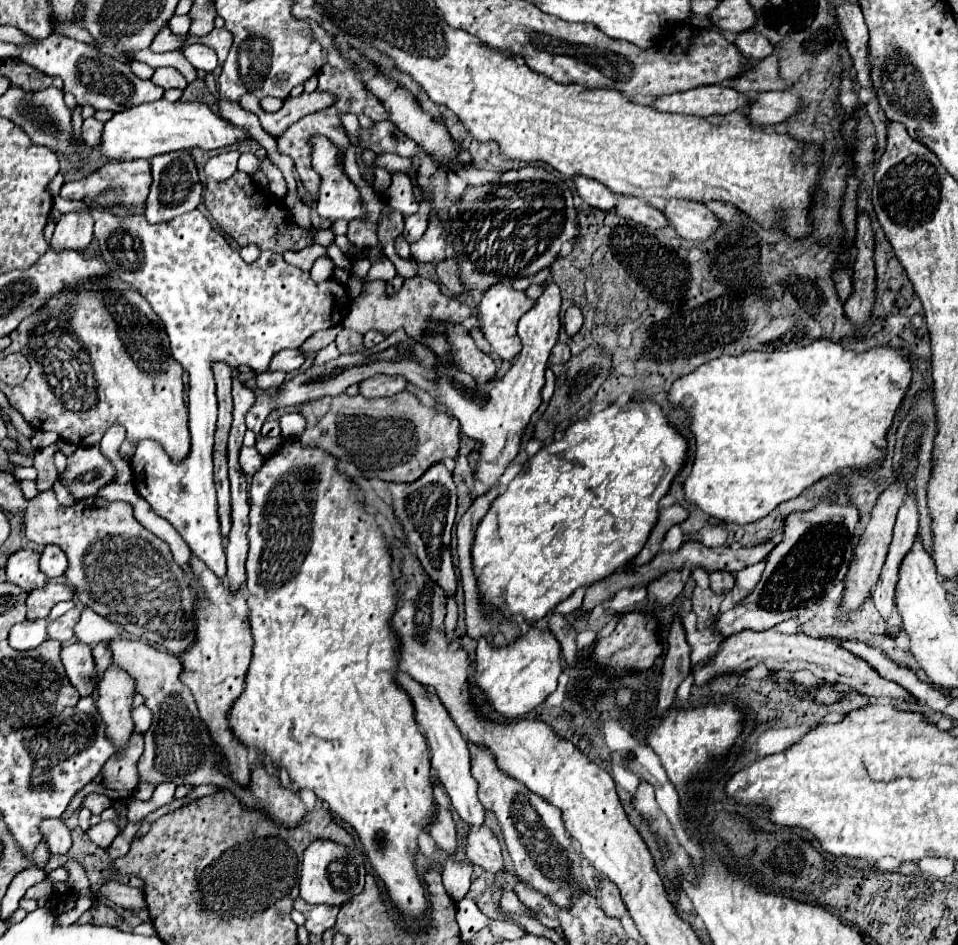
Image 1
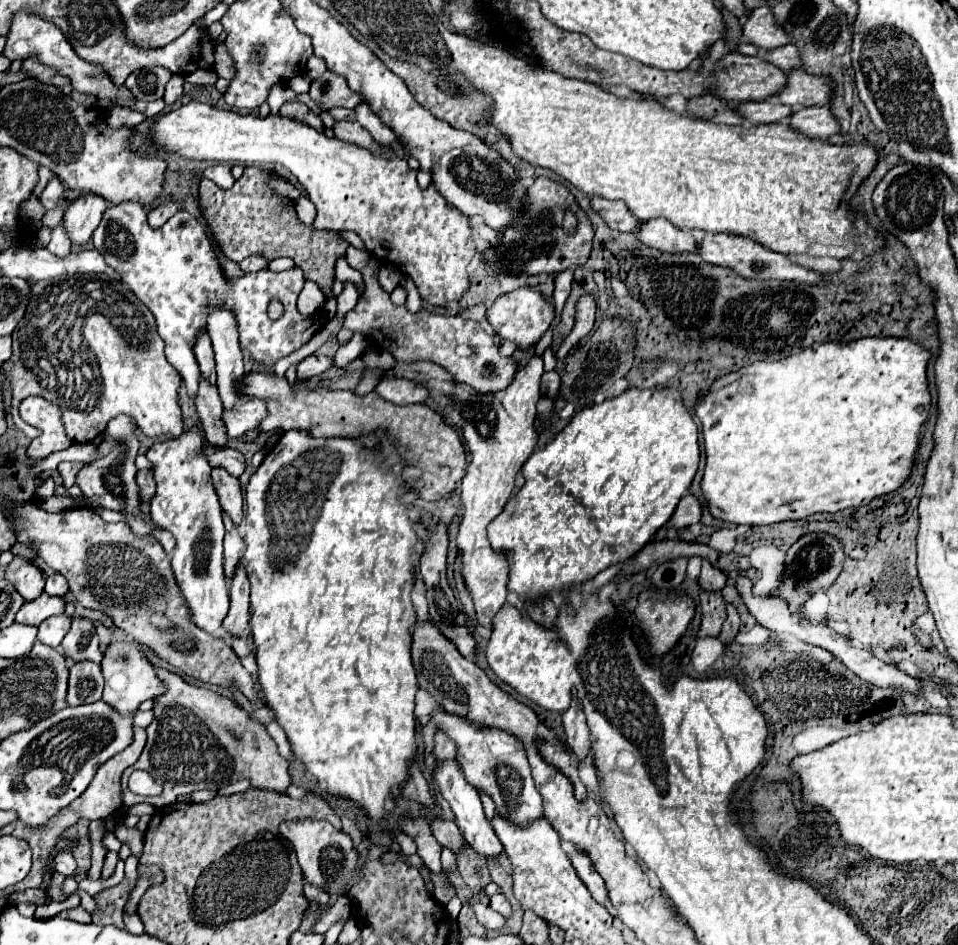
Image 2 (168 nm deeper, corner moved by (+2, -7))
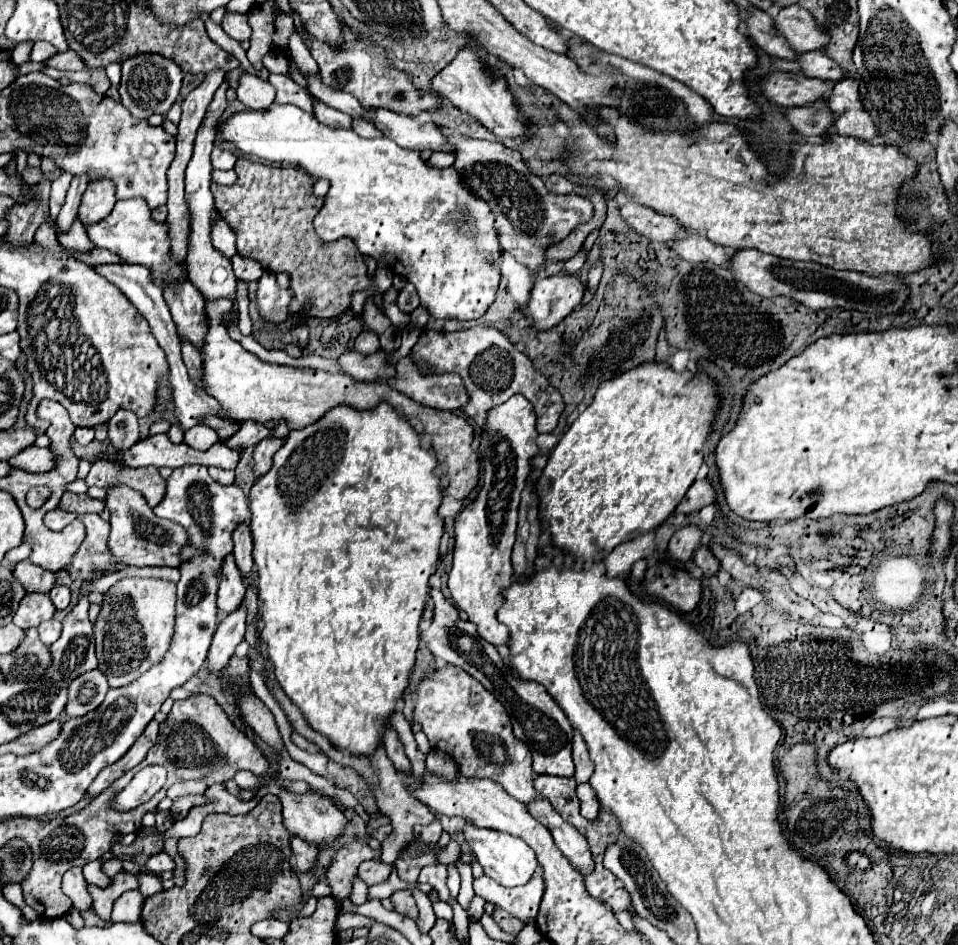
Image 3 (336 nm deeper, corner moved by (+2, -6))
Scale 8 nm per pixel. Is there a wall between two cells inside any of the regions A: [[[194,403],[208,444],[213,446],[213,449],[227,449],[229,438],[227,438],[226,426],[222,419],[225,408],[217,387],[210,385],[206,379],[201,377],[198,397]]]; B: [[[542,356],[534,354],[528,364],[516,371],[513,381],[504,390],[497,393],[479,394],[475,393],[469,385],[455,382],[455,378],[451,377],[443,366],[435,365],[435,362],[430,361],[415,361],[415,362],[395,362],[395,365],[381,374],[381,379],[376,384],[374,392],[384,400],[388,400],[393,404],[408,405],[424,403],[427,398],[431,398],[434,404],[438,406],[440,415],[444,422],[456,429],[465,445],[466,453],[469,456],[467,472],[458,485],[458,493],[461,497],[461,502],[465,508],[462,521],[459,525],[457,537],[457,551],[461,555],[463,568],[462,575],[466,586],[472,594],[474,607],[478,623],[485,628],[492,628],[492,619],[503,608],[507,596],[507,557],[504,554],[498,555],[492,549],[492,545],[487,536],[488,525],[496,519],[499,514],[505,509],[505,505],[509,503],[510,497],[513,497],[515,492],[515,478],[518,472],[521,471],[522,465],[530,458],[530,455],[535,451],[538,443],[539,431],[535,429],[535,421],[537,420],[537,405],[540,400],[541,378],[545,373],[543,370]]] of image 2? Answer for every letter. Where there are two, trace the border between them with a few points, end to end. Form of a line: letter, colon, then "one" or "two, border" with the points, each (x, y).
A: one
B: two, border (381, 378), (388, 376), (406, 377), (411, 381), (422, 384), (429, 396)

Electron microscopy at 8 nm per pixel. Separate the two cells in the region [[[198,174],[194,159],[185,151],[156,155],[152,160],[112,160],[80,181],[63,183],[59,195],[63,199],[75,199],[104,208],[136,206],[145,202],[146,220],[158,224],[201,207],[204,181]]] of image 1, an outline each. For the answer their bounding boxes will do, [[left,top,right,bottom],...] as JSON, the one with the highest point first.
[[145,151,204,223],[59,160,152,208]]

